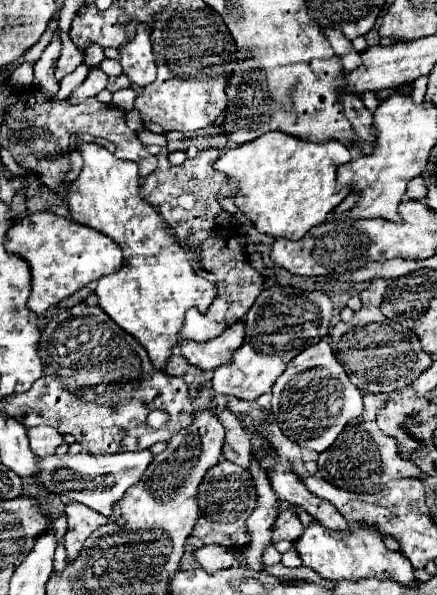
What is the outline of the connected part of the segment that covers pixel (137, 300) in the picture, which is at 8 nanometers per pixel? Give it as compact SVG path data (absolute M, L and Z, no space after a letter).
M79 143L79 151L83 155L83 171L77 177L77 181L71 183L71 191L67 193L67 205L71 211L71 219L87 225L91 229L101 231L103 235L111 237L119 247L123 247L123 269L119 269L115 275L101 277L95 287L95 295L99 299L99 307L129 335L133 335L149 353L151 363L157 371L165 371L165 365L169 363L173 355L173 347L179 345L179 331L183 327L183 319L187 309L195 307L201 313L207 311L207 307L217 297L217 289L207 279L199 277L191 267L191 257L187 251L179 245L171 229L163 223L157 209L153 209L149 203L145 203L139 195L139 175L137 165L133 161L121 161L113 153L109 153L105 147L97 143Z

